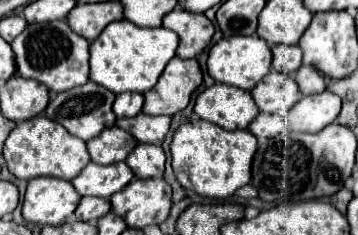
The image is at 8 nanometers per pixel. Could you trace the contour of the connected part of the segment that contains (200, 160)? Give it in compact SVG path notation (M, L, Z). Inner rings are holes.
M204 119L184 123L176 129L170 145L174 175L184 189L192 189L210 199L226 199L234 195L238 187L250 183L250 165L256 147L258 141L248 129L226 131Z

